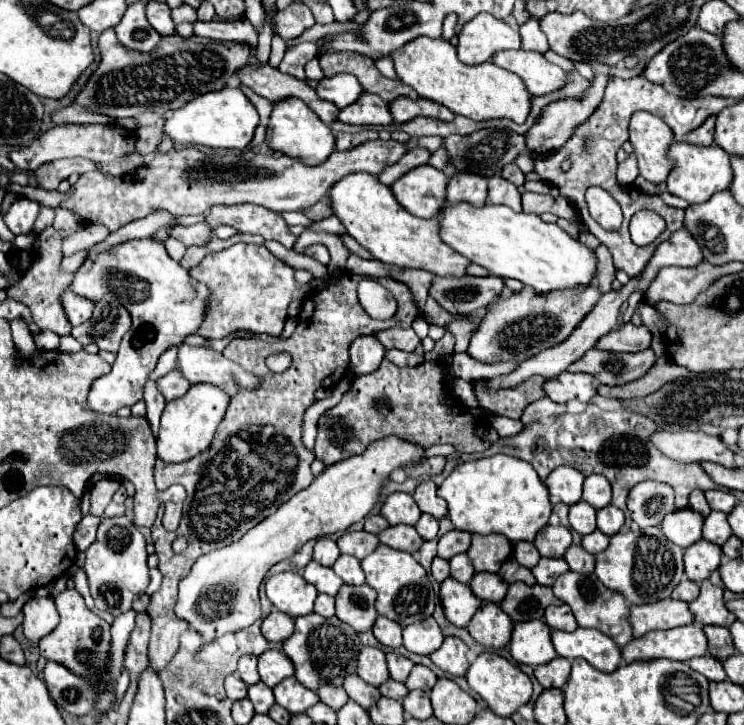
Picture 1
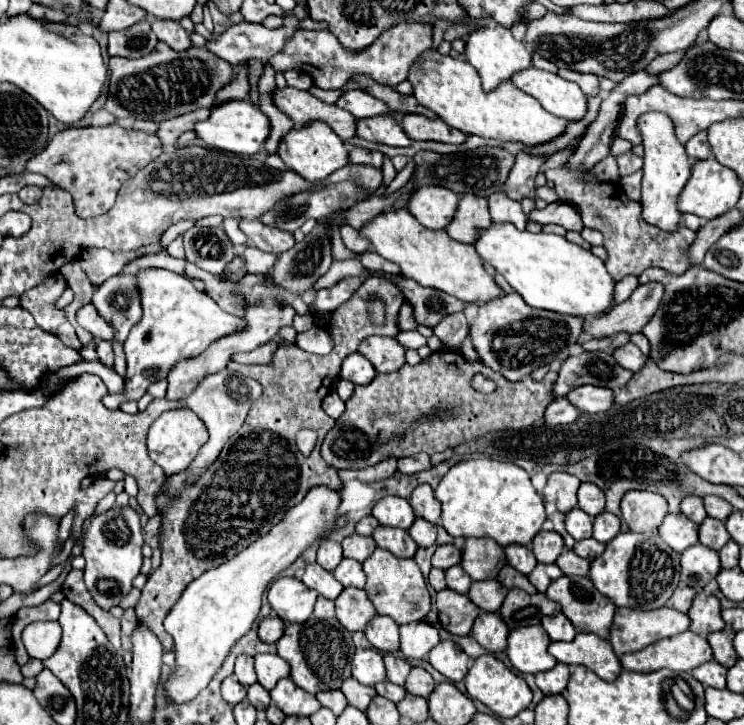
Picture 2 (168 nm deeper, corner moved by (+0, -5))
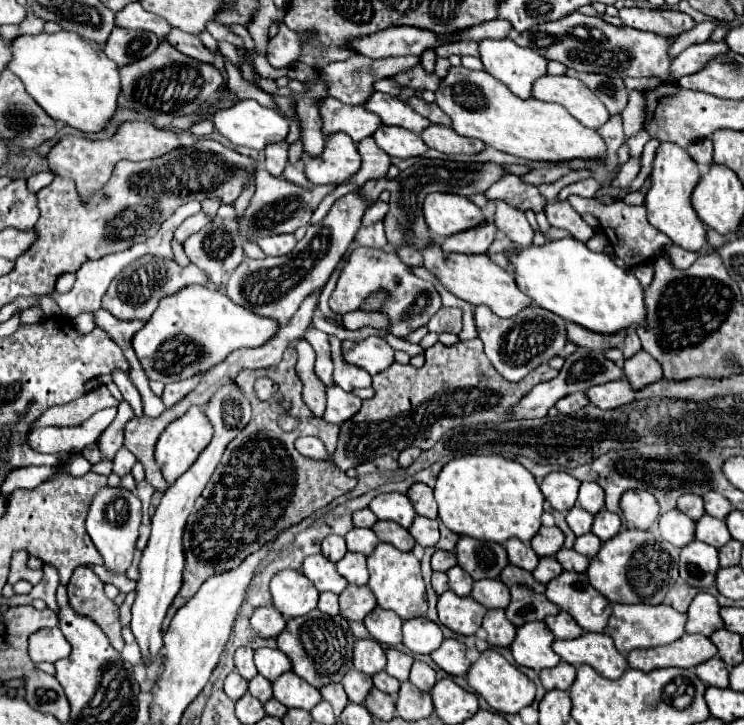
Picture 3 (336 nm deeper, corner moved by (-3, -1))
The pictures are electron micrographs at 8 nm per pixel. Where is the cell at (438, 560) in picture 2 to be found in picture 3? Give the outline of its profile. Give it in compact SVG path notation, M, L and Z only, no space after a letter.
M435 551L433 557L431 557L431 567L433 567L433 571L449 571L449 569L455 567L455 565L457 565L455 553Z

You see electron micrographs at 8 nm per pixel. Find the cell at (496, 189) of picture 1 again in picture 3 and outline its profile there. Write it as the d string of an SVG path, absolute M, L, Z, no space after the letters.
M495 201L495 225L497 229L501 229L511 241L515 241L521 247L527 247L533 243L533 235L535 231L531 229L529 221L525 219L525 213L507 205L505 201Z

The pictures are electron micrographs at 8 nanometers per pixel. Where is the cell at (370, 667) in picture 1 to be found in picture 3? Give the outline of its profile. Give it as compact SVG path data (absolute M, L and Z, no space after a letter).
M359 639L353 647L353 665L361 673L375 675L385 669L385 649L375 639Z

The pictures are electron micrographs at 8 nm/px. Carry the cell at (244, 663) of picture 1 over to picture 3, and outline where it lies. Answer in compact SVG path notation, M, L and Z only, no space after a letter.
M239 647L235 651L235 669L241 673L243 679L253 679L257 675L257 667L253 663L253 649L251 647Z

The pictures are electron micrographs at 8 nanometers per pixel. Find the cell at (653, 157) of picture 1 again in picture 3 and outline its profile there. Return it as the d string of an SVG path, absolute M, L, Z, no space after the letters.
M661 143L655 157L655 167L651 173L651 189L645 199L647 207L647 219L653 227L657 227L661 233L665 233L675 245L687 249L687 251L701 251L707 243L707 229L705 223L699 219L691 205L691 193L695 185L699 183L701 175L697 169L697 163L691 161L687 151L675 143Z

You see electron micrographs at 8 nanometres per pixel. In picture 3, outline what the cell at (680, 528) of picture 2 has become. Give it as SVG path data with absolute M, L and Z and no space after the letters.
M673 509L659 517L659 533L671 545L685 547L695 539L695 521L679 509Z

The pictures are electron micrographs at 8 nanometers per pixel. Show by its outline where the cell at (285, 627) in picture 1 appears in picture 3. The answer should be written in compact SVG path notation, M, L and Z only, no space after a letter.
M257 607L251 615L251 627L261 637L277 637L285 629L285 617L275 607Z

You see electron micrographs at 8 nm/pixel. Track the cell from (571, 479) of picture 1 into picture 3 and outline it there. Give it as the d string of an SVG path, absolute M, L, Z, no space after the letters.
M555 471L549 473L543 481L541 481L541 493L545 495L545 499L549 501L549 505L555 511L567 513L575 501L577 501L577 491L579 491L581 481L577 481L575 477L571 477L569 473L563 471Z

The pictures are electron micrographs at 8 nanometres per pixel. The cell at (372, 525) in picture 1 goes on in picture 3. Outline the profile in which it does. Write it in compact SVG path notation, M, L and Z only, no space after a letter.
M361 509L353 513L353 525L355 527L373 527L377 521L377 517L369 511L369 509Z

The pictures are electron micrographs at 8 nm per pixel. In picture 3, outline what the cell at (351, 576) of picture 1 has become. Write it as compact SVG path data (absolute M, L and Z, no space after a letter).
M347 553L337 563L337 571L339 571L339 575L343 575L353 585L367 585L369 573L367 573L367 565L365 565L365 555Z

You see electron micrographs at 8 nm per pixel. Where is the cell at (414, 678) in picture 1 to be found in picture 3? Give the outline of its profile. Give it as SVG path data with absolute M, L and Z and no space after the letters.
M415 661L413 667L411 667L411 677L409 677L409 681L411 681L415 687L419 687L419 689L429 691L429 689L435 685L437 679L435 679L435 671L433 671L427 663Z

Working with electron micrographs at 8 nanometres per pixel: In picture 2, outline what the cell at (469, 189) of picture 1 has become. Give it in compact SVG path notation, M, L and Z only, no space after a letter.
M462 195L452 223L446 227L448 235L460 243L474 243L478 227L490 227L488 199L478 195Z

